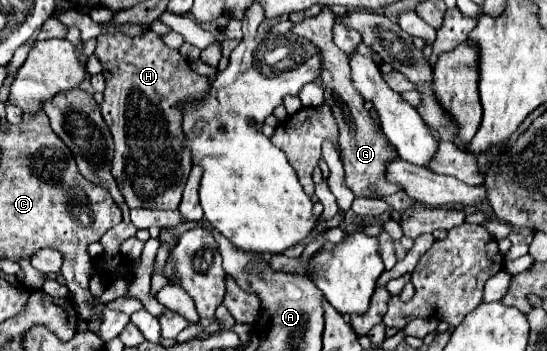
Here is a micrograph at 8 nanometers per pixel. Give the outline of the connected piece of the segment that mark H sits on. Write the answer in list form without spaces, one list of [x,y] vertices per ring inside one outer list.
[[[146,30],[140,36],[126,36],[122,32],[116,34],[102,34],[96,40],[96,58],[102,64],[102,74],[106,78],[106,90],[104,90],[104,102],[100,108],[104,110],[104,120],[114,136],[114,164],[112,172],[116,176],[118,188],[130,208],[158,208],[158,210],[176,210],[182,198],[184,184],[188,180],[192,162],[190,162],[190,150],[184,146],[182,136],[182,114],[176,108],[182,100],[196,100],[204,96],[204,92],[210,88],[210,82],[206,76],[196,74],[188,60],[174,48],[166,46],[164,40],[154,34],[152,30]]]

